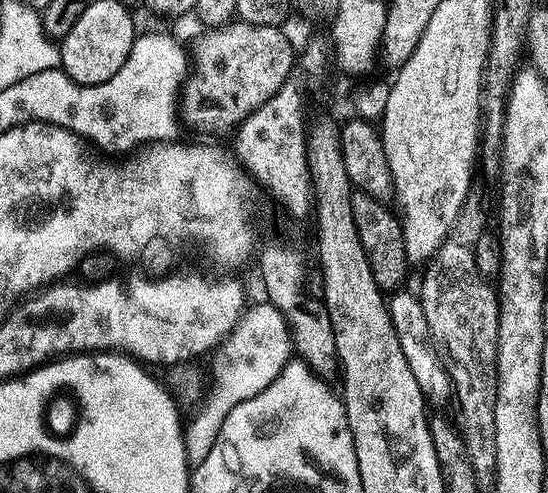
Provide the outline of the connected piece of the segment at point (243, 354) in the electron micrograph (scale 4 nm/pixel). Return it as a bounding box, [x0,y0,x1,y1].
[183,300,292,467]

